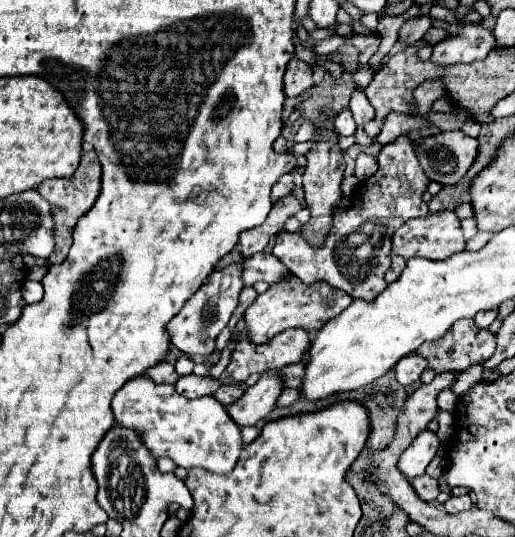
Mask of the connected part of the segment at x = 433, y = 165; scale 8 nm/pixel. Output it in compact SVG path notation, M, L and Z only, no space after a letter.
M443 131L415 149L427 177L441 185L455 185L477 159L477 151L479 141L463 131Z

